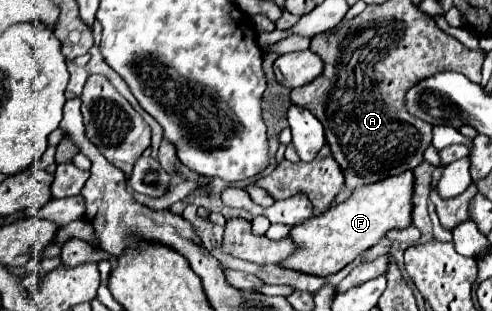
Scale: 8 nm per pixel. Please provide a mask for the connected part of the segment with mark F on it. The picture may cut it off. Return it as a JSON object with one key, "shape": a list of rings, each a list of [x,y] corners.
{"shape":[[[405,170],[405,174],[383,178],[373,186],[361,186],[361,190],[353,190],[345,202],[331,206],[325,214],[321,214],[321,218],[309,218],[293,226],[291,238],[297,244],[297,252],[281,262],[281,266],[317,276],[339,272],[359,254],[385,238],[389,230],[409,228],[413,224],[413,186],[413,170]]]}

